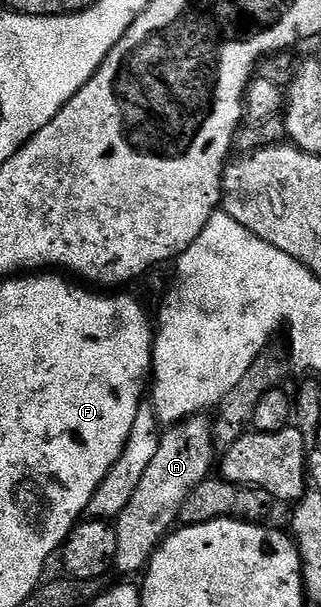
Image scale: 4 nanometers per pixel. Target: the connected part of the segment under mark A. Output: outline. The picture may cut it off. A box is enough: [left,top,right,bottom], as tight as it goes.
[113,415,215,574]

